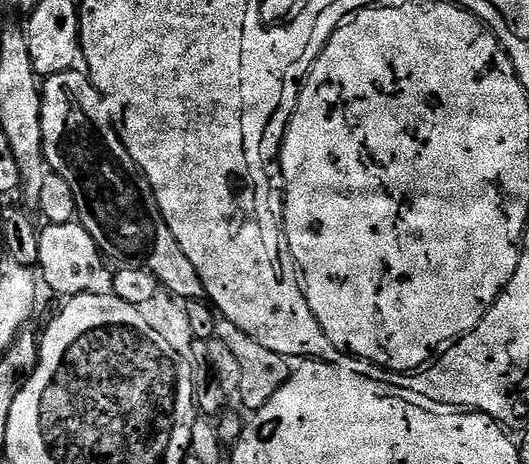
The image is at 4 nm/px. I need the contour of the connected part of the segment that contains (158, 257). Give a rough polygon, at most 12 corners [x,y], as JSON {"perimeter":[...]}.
{"perimeter":[[82,69],[40,88],[43,157],[107,260],[205,300]]}

